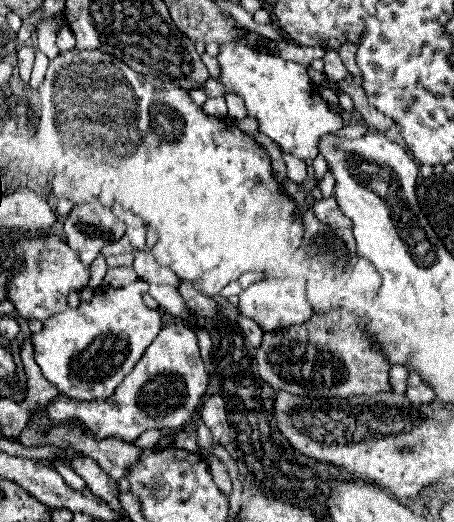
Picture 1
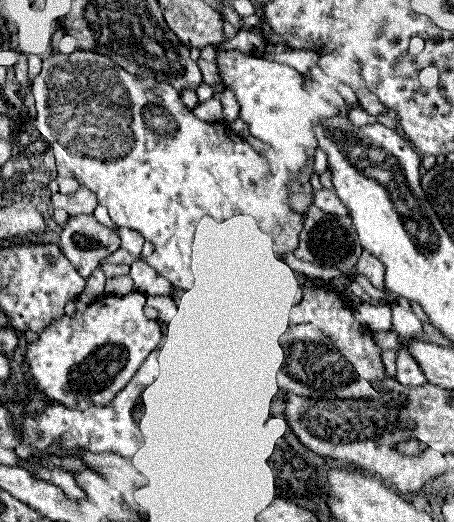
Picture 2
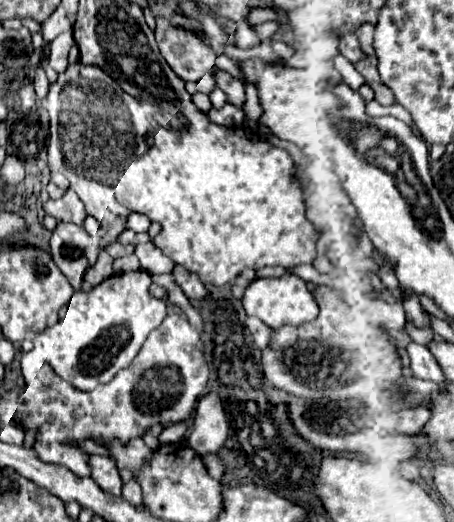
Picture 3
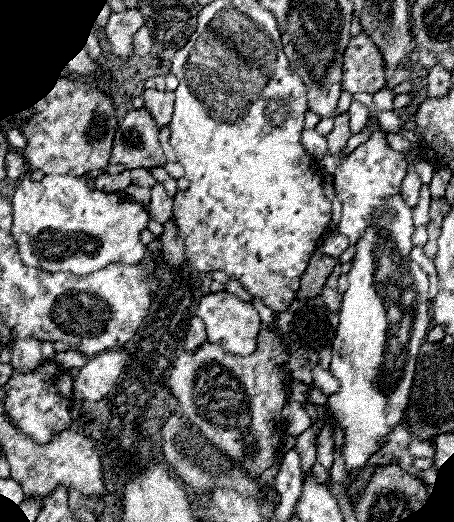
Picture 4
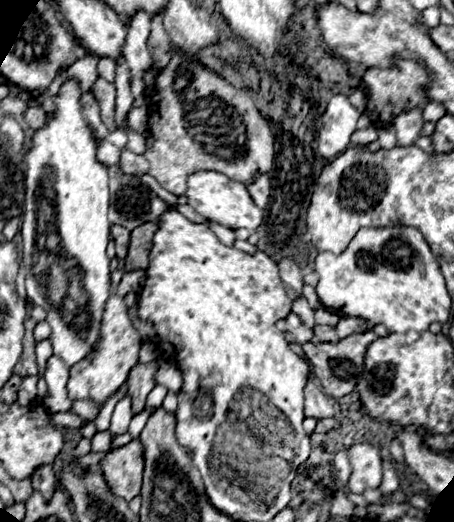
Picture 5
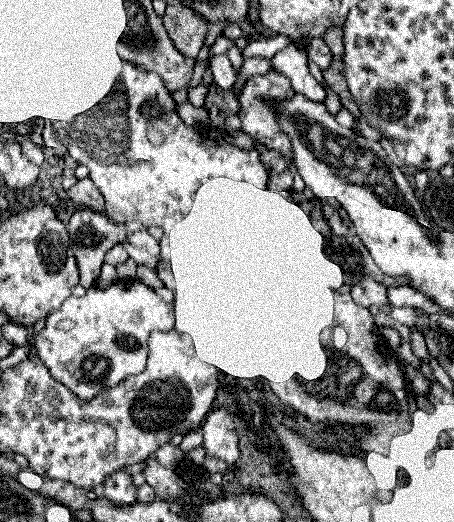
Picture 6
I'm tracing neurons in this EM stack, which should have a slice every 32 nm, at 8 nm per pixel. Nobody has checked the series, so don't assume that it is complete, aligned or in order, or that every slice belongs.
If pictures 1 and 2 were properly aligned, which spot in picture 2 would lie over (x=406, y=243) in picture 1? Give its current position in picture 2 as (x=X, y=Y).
(x=409, y=232)

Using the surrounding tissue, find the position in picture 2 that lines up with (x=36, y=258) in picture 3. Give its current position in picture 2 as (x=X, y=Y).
(x=45, y=249)

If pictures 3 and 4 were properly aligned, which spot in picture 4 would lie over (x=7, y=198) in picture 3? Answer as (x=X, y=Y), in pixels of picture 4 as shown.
(x=121, y=58)

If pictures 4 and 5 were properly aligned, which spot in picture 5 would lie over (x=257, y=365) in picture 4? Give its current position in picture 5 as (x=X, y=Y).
(x=183, y=162)

